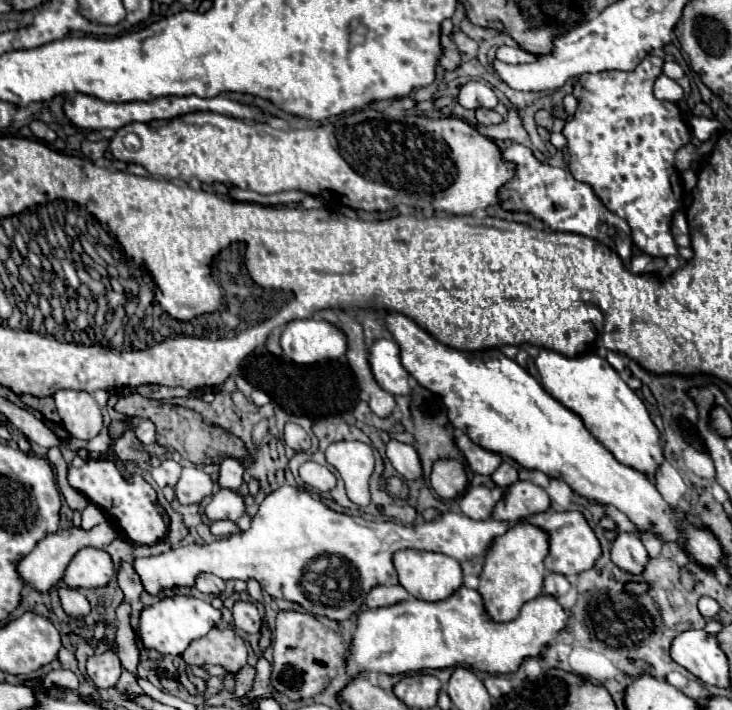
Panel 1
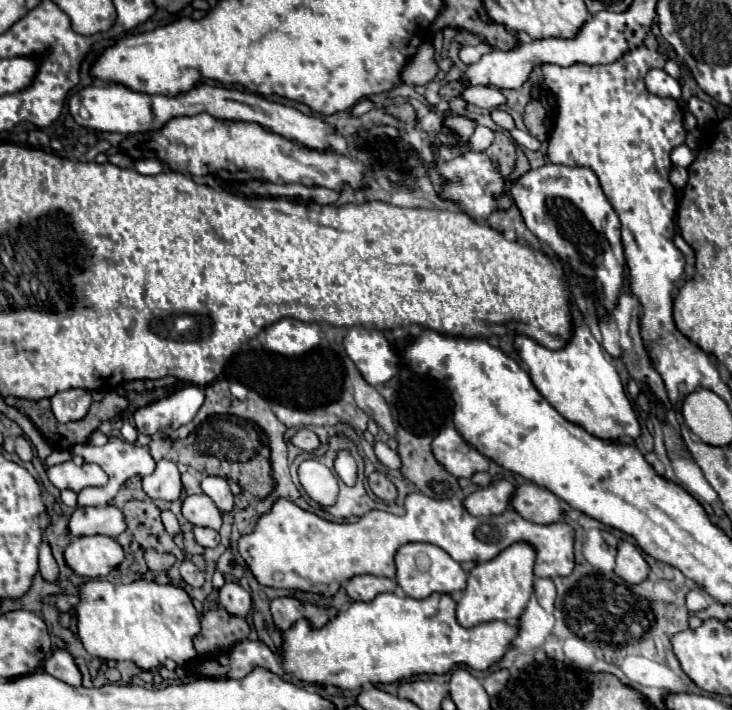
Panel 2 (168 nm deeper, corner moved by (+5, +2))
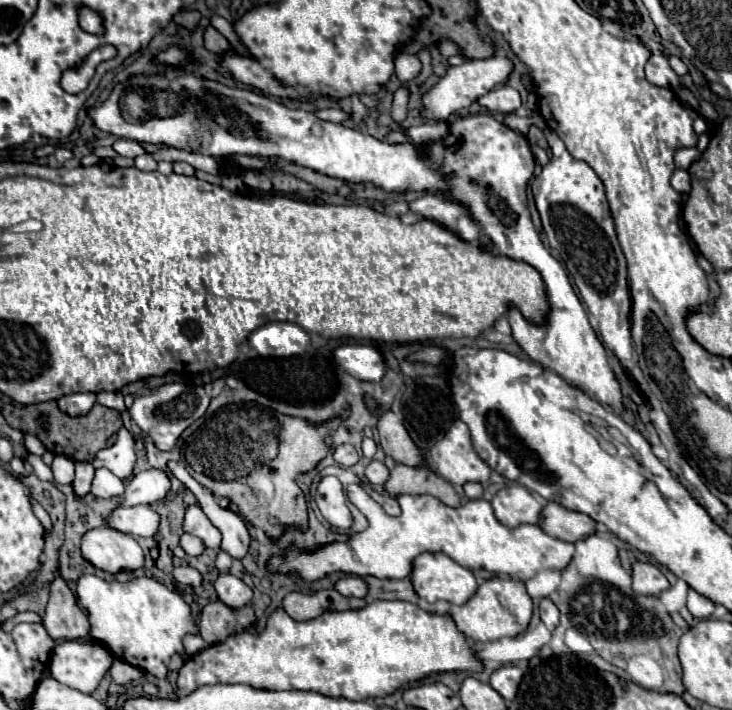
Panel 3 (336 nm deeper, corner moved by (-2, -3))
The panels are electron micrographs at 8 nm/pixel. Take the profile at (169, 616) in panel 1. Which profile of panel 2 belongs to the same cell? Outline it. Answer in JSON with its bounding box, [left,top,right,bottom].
[76,580,200,670]

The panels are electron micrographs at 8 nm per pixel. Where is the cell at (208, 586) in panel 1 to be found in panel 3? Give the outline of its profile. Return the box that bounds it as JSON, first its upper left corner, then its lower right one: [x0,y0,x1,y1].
[173,565,203,587]

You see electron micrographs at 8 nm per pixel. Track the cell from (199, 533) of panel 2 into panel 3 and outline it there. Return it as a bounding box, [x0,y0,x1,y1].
[179,533,205,555]

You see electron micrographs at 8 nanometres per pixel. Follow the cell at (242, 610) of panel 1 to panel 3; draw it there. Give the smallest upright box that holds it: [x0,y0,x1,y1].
[215,573,253,609]

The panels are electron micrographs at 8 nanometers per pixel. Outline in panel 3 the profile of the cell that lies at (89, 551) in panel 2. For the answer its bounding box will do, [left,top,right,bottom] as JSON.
[81,527,143,573]

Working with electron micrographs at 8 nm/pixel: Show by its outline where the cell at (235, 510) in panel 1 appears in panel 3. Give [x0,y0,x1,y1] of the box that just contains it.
[183,505,221,549]

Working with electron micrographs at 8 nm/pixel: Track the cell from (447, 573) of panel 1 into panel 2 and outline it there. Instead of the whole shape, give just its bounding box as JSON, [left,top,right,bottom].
[396,544,466,598]

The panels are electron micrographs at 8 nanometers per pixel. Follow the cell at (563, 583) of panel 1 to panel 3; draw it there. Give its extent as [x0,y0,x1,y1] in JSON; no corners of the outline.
[539,599,559,631]

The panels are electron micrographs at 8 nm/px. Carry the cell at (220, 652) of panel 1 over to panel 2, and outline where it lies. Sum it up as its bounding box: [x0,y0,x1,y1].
[193,606,250,656]

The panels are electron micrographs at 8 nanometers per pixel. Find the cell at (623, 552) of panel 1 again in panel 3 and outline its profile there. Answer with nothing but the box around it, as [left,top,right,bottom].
[633,563,669,595]

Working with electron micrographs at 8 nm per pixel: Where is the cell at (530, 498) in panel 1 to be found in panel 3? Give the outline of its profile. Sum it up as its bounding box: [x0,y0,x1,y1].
[537,501,595,541]

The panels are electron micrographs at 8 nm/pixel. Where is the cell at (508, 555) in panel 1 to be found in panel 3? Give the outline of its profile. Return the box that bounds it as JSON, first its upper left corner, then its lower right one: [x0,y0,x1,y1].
[449,577,531,641]

